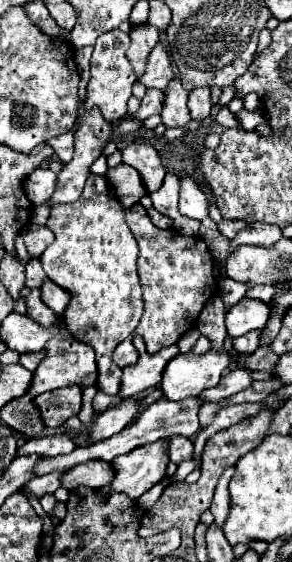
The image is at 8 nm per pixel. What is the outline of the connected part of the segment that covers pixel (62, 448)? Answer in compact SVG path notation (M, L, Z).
M47 435L43 439L29 439L23 447L19 447L17 455L47 455L47 457L55 457L55 455L63 455L63 453L71 453L77 445L67 437L67 435Z

